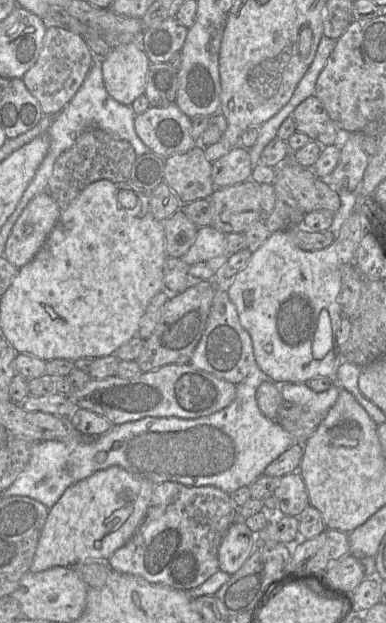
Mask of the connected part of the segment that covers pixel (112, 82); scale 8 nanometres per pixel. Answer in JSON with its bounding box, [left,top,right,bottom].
[102,41,150,105]

